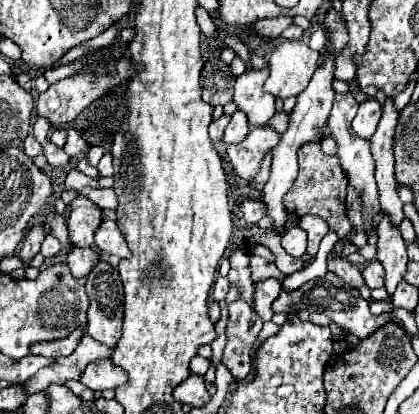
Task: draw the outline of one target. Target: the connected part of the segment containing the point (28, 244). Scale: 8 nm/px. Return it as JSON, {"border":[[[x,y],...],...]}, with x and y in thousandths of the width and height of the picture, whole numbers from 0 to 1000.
{"border":[[[84,539],[84,543],[74,543],[74,548],[64,553],[64,568],[60,568],[55,587],[50,587],[45,621],[50,621],[55,630],[79,626],[79,621],[93,611],[93,597],[98,597],[98,587],[103,587],[107,572],[112,572],[112,563],[107,563],[107,539]]]}

